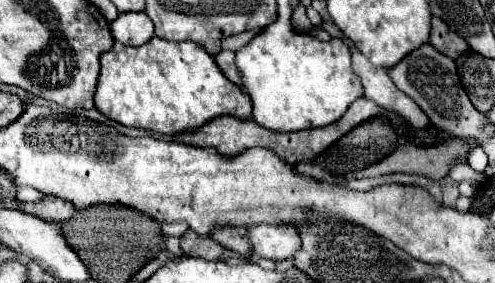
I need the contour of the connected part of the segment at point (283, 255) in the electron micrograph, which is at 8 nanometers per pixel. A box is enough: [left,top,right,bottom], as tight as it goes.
[248,223,300,261]

